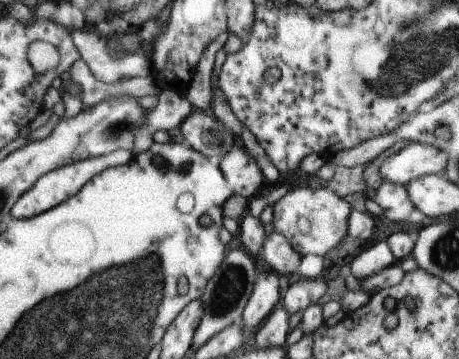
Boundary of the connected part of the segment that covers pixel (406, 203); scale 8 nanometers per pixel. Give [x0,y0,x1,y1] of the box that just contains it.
[373,180,415,222]

